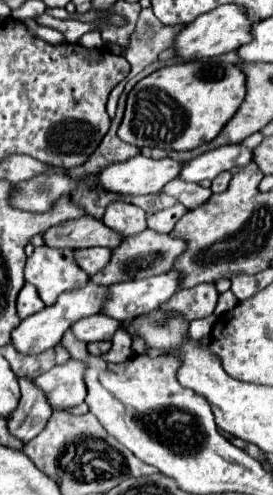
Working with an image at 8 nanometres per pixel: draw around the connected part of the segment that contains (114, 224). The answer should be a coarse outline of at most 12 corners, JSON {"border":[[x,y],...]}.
{"border":[[108,204],[102,220],[122,238],[146,228],[146,212]]}

